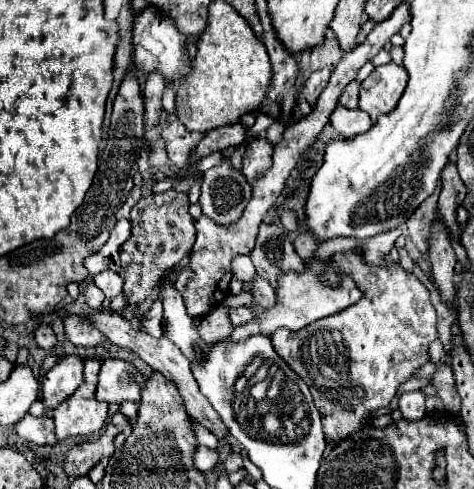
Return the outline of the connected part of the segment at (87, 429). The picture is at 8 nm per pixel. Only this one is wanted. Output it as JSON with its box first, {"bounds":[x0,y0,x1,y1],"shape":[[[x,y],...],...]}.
{"bounds":[52,359,108,439],"shape":[[[86,359],[82,385],[52,411],[58,439],[70,435],[90,435],[102,429],[108,417],[108,405],[94,397],[98,369],[100,363],[96,359]]]}

